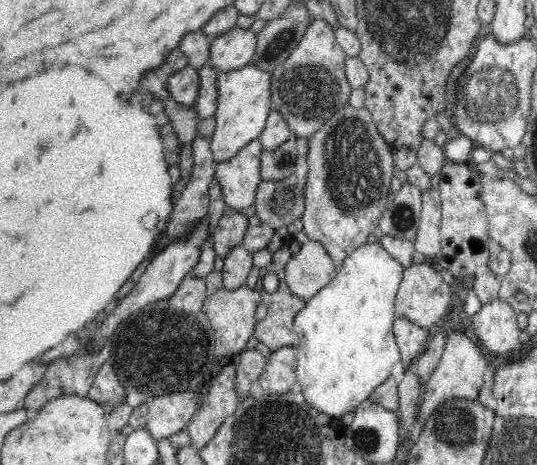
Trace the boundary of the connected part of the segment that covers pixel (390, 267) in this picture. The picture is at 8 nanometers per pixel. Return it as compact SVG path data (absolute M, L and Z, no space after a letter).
M366 243L365 246L358 247L349 258L345 258L345 262L339 268L336 268L336 276L333 278L333 281L329 282L329 285L318 291L317 294L314 294L314 298L306 302L305 307L295 316L293 326L298 336L296 345L296 349L298 350L298 358L296 359L297 389L302 392L305 401L315 408L315 410L319 410L328 416L337 416L337 419L341 420L341 416L345 414L354 414L361 402L369 399L381 384L385 384L392 377L391 370L393 370L393 366L401 361L402 358L392 330L397 320L395 311L396 294L400 288L403 276L404 269L401 267L401 264L397 260L394 260L381 245Z

